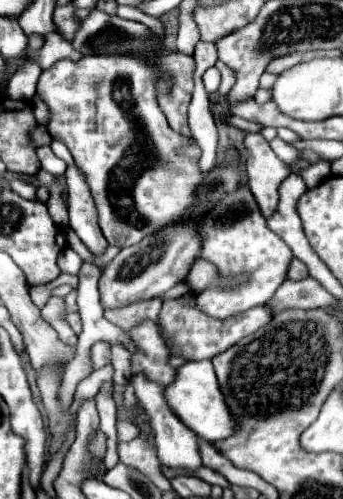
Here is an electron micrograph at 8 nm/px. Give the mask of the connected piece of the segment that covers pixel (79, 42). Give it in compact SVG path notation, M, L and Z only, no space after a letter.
M86 17L80 23L80 29L72 41L74 49L78 49L82 55L132 55L132 57L142 57L148 59L156 71L156 97L158 105L164 111L170 127L187 138L193 139L187 122L188 107L192 98L192 89L194 89L194 59L190 55L170 51L164 45L164 39L156 35L150 27L138 23L138 21L126 21L120 17L110 17L108 21L110 31L96 31L96 17Z

